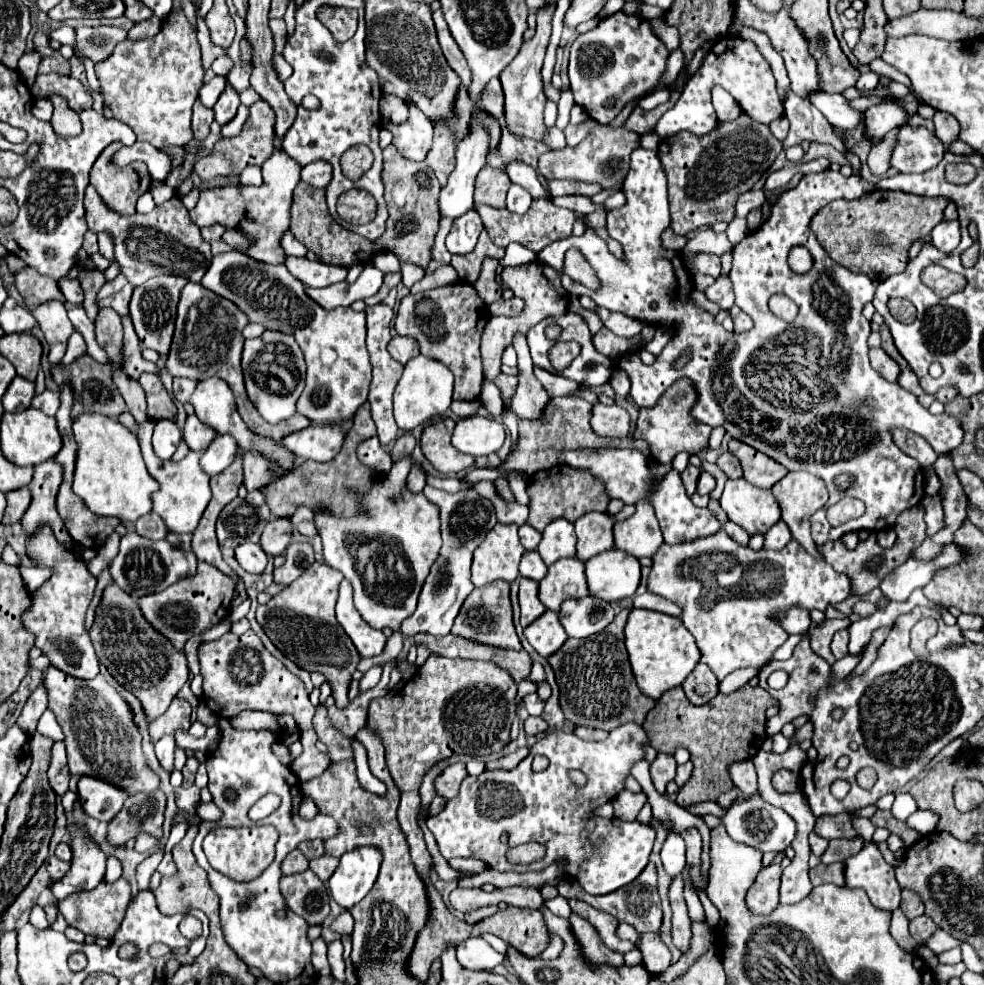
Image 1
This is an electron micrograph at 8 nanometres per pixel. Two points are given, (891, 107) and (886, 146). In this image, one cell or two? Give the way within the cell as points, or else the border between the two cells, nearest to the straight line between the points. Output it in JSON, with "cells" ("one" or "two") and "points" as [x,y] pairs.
{"cells":"two","points":[[874,143],[879,143],[884,138],[884,136],[891,130],[896,129],[898,126],[901,127]]}

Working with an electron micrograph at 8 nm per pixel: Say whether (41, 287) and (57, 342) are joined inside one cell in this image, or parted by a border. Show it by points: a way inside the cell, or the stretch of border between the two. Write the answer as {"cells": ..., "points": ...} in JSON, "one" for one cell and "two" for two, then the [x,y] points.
{"cells":"two","points":[[32,311],[35,310],[35,308],[39,306],[39,304],[43,304],[43,302],[48,302],[51,300],[60,300],[61,302],[64,302]]}

